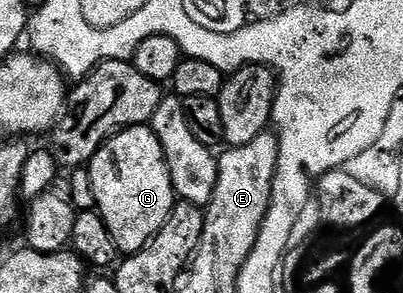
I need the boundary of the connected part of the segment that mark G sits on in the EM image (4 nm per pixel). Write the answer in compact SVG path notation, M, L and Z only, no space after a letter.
M149 126L127 127L110 136L90 158L88 170L96 193L96 210L101 215L112 241L123 256L135 255L149 245L168 221L176 202L172 177L164 161L164 149Z

